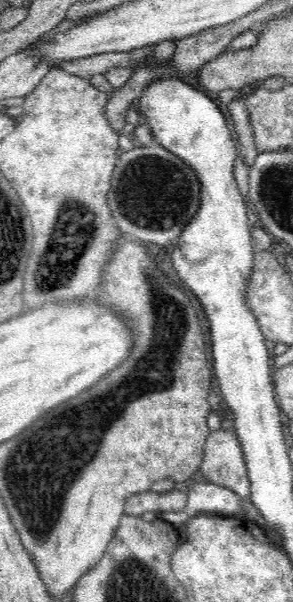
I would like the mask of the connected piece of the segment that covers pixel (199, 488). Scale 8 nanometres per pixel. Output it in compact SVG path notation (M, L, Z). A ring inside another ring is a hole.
M195 478L185 484L189 490L189 504L181 512L162 511L159 519L170 522L175 529L182 525L196 512L209 511L223 514L237 514L243 511L245 497L235 491L218 484L207 483L203 479Z

